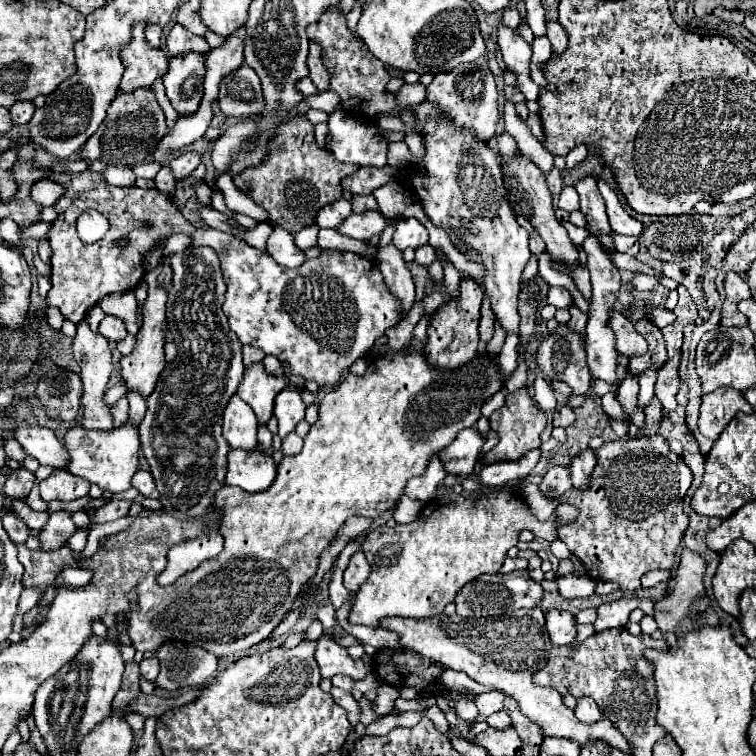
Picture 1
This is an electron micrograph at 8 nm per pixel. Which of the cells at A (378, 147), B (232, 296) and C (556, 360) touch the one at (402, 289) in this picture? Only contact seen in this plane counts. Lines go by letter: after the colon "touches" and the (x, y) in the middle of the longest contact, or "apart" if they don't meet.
A: apart
B: touches (388, 288)
C: apart

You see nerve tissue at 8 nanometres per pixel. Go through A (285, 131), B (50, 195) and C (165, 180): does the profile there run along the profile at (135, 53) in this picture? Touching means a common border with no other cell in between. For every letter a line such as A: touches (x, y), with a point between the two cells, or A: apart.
A: apart
B: apart
C: apart

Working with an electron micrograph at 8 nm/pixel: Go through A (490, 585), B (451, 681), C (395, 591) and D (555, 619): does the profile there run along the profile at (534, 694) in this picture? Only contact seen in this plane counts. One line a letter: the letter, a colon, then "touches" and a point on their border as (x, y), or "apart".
A: touches (494, 615)
B: touches (471, 678)
C: touches (409, 617)
D: touches (546, 629)

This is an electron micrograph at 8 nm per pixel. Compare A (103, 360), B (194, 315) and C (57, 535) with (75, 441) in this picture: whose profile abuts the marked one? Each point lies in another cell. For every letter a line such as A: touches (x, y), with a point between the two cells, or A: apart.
A: touches (96, 429)
B: touches (139, 437)
C: apart

